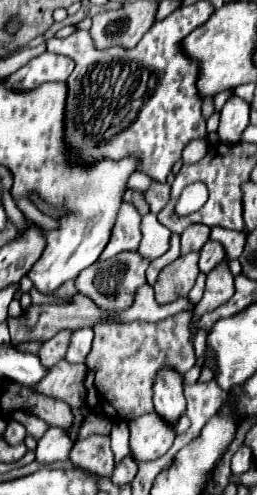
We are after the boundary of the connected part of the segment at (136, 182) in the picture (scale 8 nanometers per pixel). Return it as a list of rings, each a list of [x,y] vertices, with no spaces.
[[[134,172],[128,179],[127,189],[141,190],[144,191],[148,188],[154,180],[146,174],[140,172]]]

